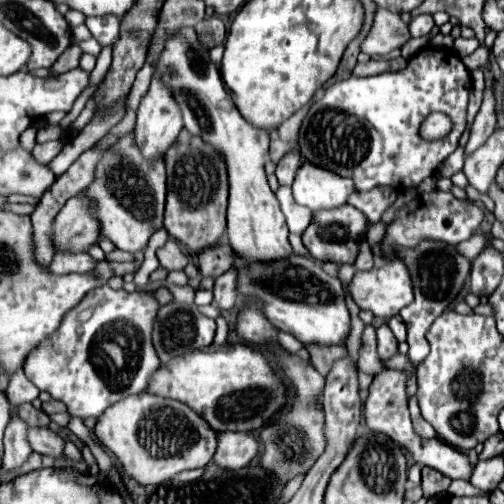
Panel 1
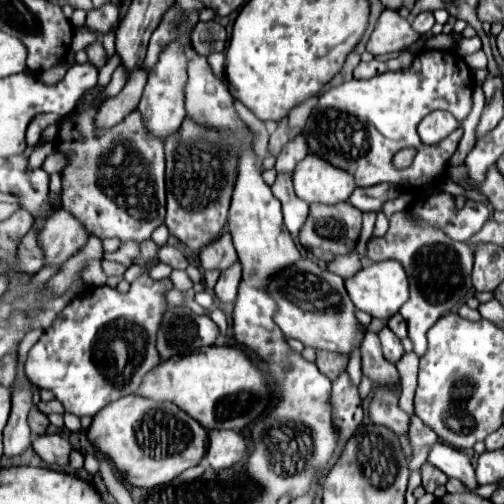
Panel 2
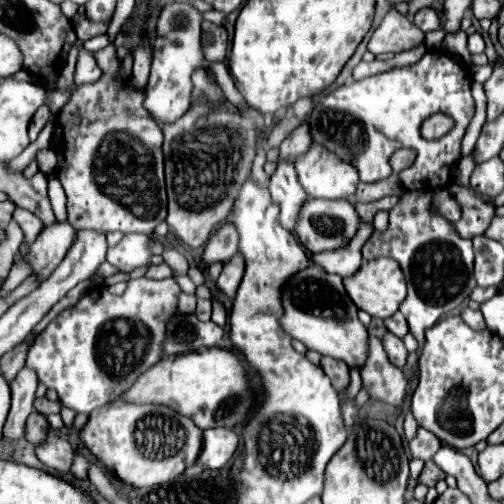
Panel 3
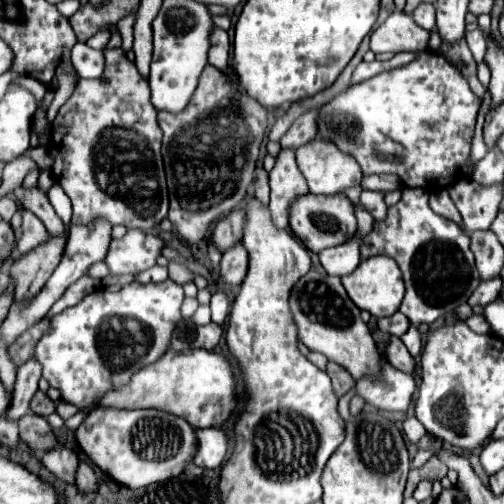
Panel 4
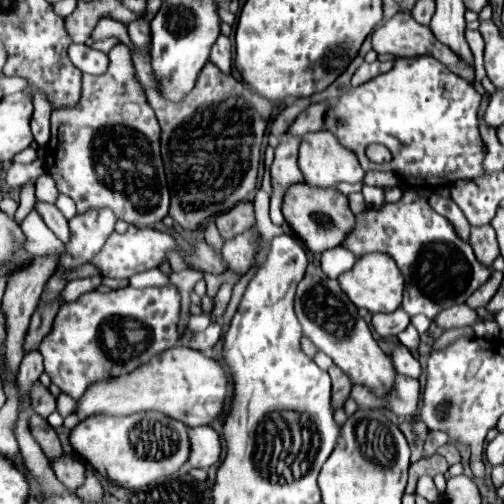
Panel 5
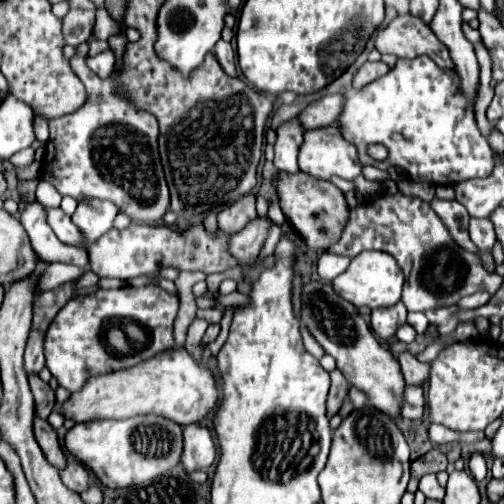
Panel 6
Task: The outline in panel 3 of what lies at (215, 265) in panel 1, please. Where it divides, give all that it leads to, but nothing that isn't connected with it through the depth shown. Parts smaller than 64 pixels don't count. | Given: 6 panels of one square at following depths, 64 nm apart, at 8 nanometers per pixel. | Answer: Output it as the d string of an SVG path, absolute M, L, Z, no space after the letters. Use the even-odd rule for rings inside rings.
M224 224L206 244L204 248L204 264L210 266L214 262L226 264L238 252L238 234L232 224Z

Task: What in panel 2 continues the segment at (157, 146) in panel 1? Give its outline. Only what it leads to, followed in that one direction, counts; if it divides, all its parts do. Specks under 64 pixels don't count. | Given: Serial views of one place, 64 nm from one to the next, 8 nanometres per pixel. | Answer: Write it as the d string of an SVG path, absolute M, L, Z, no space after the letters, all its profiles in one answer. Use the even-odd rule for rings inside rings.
M190 32L182 34L178 40L174 40L170 46L164 48L158 64L148 74L148 82L146 82L144 94L140 98L140 104L138 104L138 112L142 116L142 122L144 122L148 136L158 138L162 142L168 136L172 136L172 132L176 132L186 118L186 112L184 112L184 84L186 84L184 46L188 40L190 40Z

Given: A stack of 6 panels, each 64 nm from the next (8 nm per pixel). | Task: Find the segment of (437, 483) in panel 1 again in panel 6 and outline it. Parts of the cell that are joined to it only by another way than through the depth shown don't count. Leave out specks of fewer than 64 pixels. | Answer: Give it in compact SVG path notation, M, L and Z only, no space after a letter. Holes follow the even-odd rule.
M430 450L428 454L420 456L418 460L412 462L412 476L410 476L410 482L408 482L408 492L416 492L418 490L418 480L424 476L424 474L438 474L442 470L446 470L448 466L448 460L446 456L440 452L440 450Z

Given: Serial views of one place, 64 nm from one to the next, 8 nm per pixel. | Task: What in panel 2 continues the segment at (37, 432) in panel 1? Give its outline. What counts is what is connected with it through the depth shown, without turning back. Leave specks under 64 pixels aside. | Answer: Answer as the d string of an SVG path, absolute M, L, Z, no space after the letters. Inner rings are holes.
M42 434L32 440L34 452L48 462L50 466L66 466L68 464L68 452L70 452L70 442L64 440L58 434Z

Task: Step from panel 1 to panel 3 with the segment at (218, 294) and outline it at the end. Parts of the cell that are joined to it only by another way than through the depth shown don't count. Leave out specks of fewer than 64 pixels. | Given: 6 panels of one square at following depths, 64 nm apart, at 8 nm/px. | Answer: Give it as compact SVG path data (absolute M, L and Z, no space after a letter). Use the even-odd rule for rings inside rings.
M236 254L236 256L222 268L220 278L216 280L218 290L220 290L224 296L234 298L234 296L236 296L236 290L238 290L238 286L240 286L242 274L244 274L244 260L242 260L240 254Z

